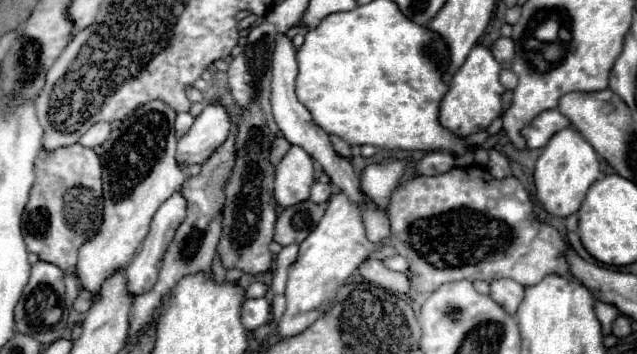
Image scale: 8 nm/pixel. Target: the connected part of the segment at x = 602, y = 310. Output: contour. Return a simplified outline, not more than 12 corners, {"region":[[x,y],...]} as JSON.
{"region":[[595,298],[595,314],[605,334],[619,316],[617,306]]}

